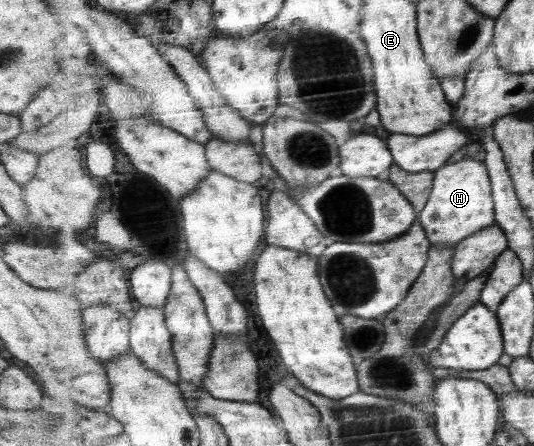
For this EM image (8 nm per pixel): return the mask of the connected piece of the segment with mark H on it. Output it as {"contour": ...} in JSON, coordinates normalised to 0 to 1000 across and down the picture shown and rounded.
{"contour":[[[878,350],[820,379],[809,439],[787,482],[787,498],[801,516],[813,549],[852,554],[875,531],[931,502],[923,430],[921,395],[906,361],[891,361]]]}

